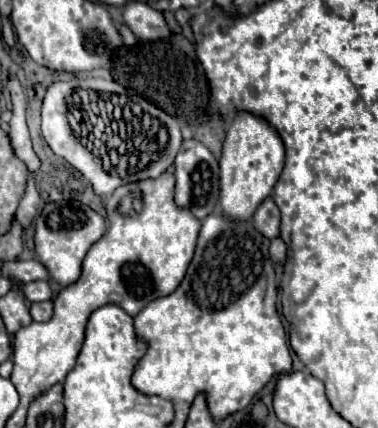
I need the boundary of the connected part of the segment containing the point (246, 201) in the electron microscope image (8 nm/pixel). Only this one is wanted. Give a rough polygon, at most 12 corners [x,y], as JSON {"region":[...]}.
{"region":[[249,112],[229,124],[219,206],[247,222],[285,160],[279,134]]}

